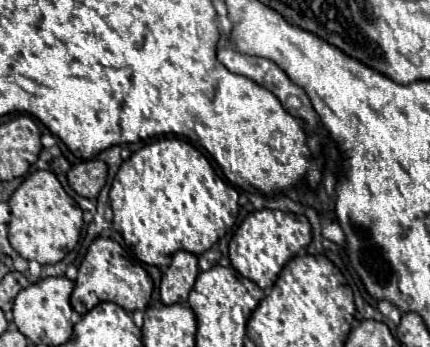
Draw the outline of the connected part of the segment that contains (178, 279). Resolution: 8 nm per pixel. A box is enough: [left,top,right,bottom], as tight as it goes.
[161,250,199,304]

